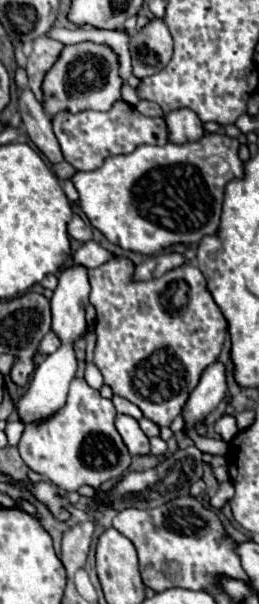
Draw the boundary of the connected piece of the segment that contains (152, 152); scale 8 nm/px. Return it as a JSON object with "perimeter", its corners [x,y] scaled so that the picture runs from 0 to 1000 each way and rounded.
{"perimeter":[[[792,222],[776,232],[699,242],[544,238],[506,255],[405,262],[405,268],[367,281],[297,281],[282,288],[282,305],[305,318],[313,348],[429,404],[459,404],[475,414],[575,424],[660,404],[768,401],[784,391],[830,384],[830,371],[846,371],[846,351],[861,338],[861,311],[876,298],[938,291],[938,268],[915,258],[915,245],[923,235],[907,228],[876,228],[869,222]]]}

